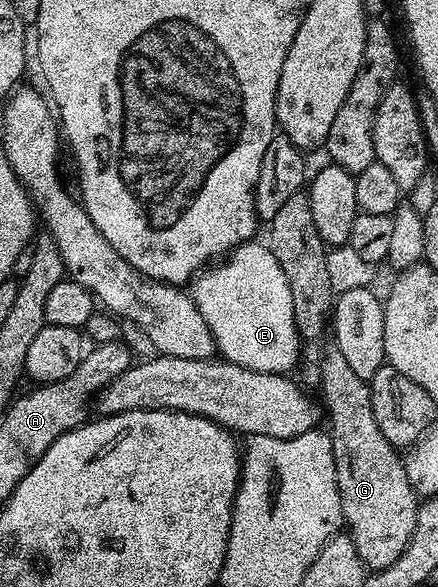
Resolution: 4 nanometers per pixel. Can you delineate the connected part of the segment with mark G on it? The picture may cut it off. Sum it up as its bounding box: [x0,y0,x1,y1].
[317,344,420,571]

